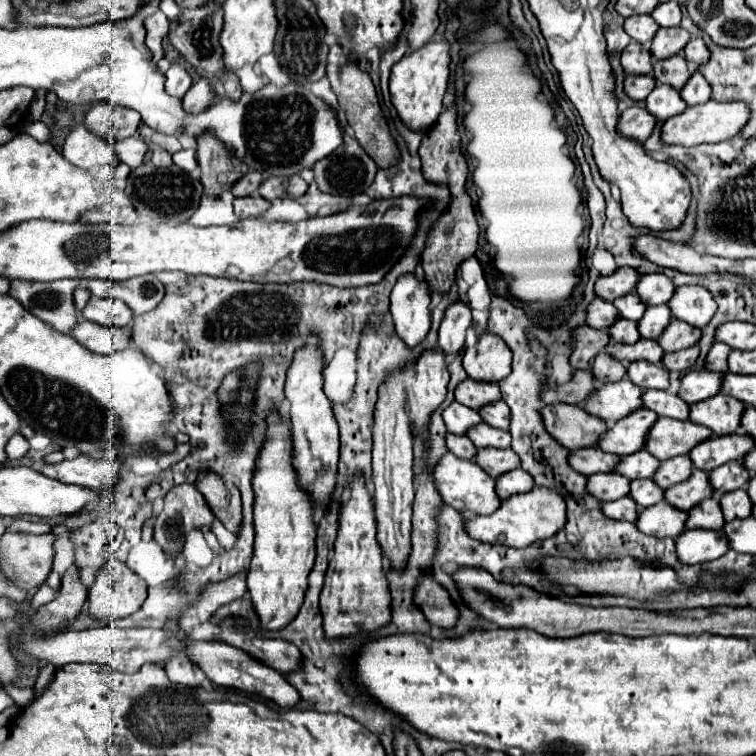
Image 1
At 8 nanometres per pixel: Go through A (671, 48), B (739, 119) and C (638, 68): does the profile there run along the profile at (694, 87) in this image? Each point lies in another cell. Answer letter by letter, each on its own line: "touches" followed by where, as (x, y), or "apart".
A: apart
B: touches (700, 103)
C: apart

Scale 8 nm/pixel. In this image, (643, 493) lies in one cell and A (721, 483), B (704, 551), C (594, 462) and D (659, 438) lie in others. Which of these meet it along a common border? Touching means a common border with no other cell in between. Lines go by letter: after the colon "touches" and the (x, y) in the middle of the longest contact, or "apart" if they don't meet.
A: apart
B: apart
C: apart
D: apart

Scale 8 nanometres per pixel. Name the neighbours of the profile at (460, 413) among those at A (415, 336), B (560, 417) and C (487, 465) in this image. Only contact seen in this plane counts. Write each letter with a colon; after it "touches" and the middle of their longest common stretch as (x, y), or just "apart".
A: apart
B: apart
C: apart

